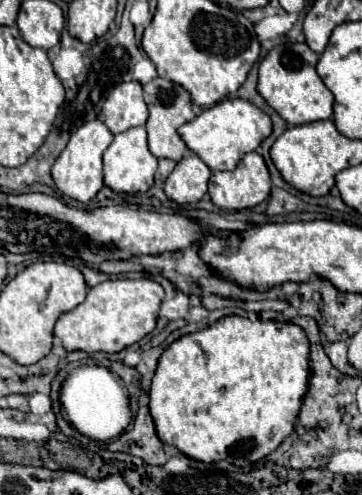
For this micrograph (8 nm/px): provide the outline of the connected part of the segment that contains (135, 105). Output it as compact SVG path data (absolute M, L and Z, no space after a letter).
M129 81L117 85L103 105L103 117L105 125L113 135L123 133L137 125L145 125L147 105L143 101L141 83Z

